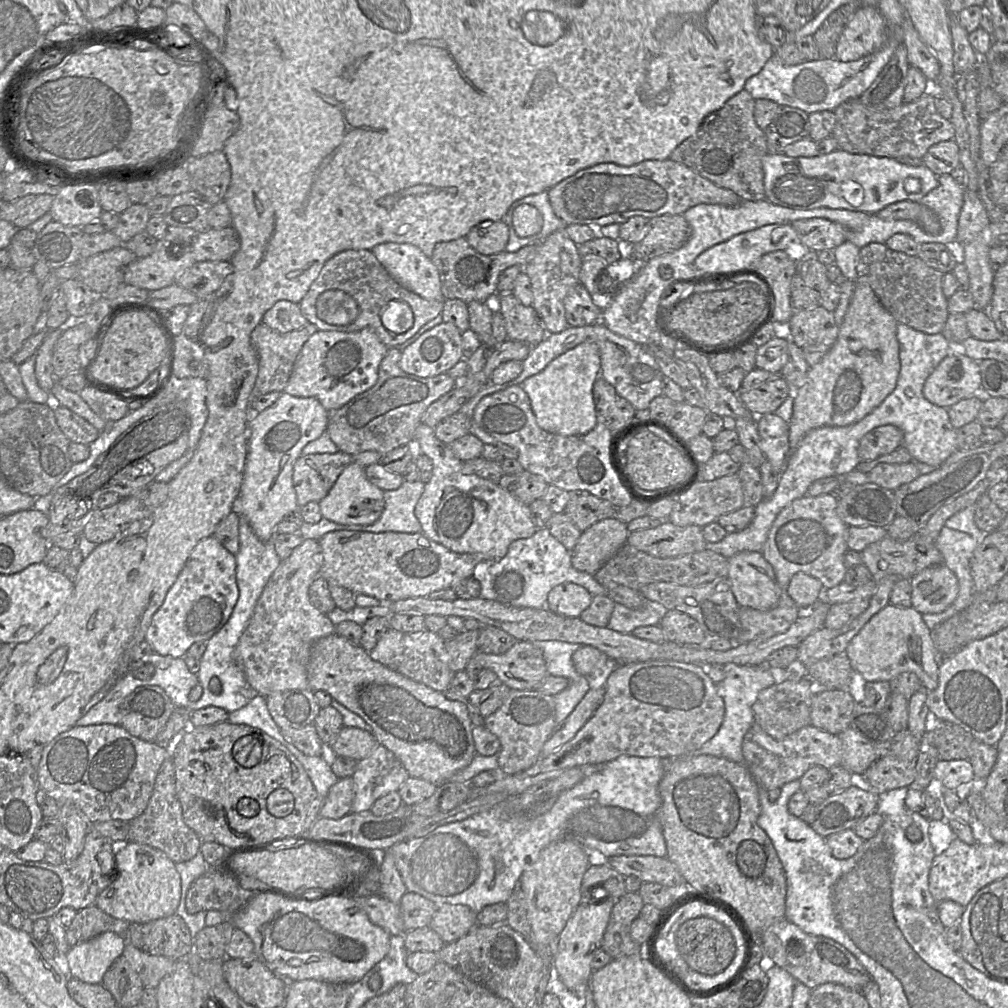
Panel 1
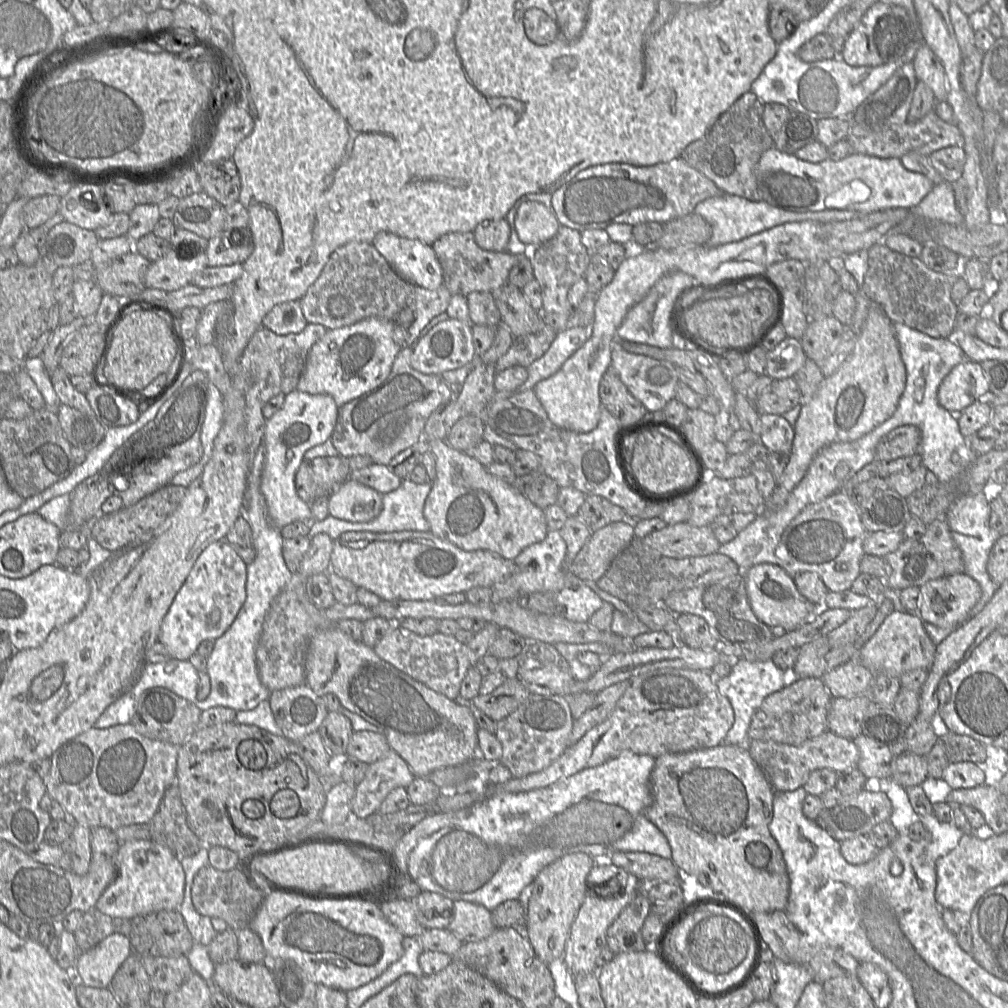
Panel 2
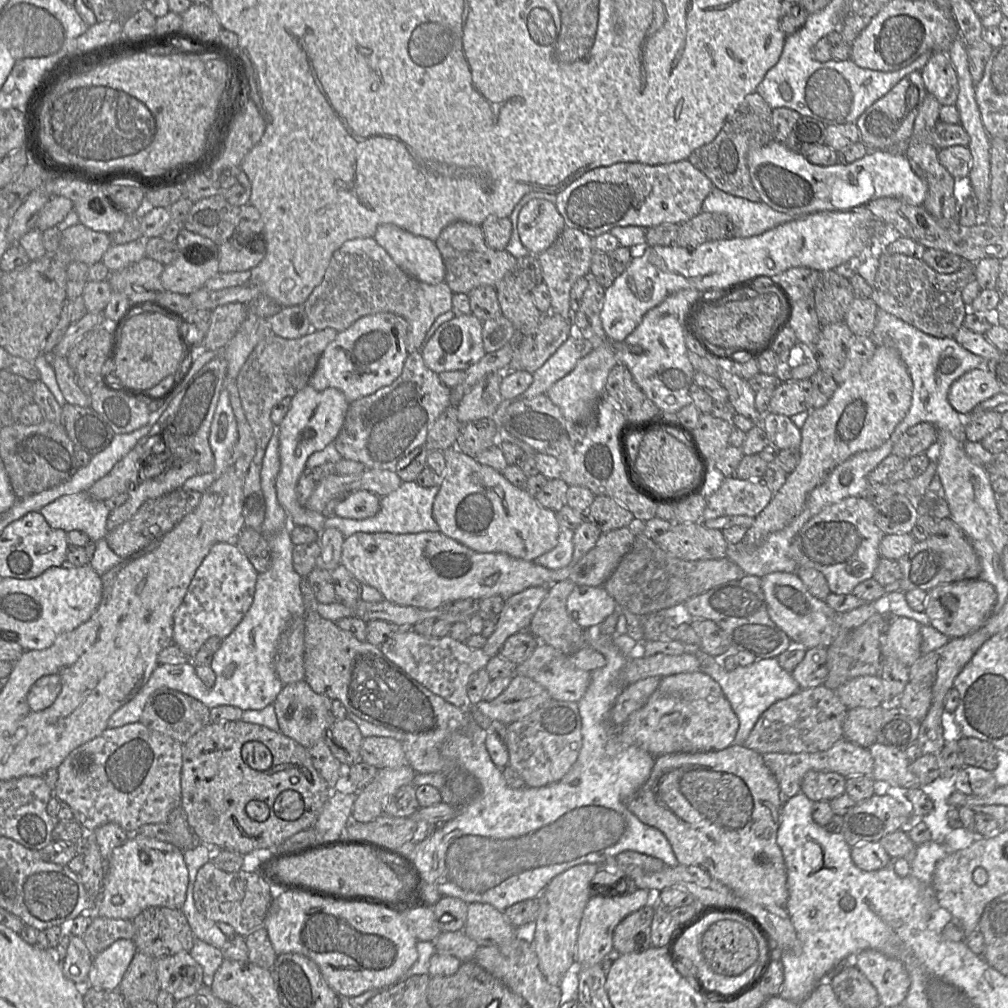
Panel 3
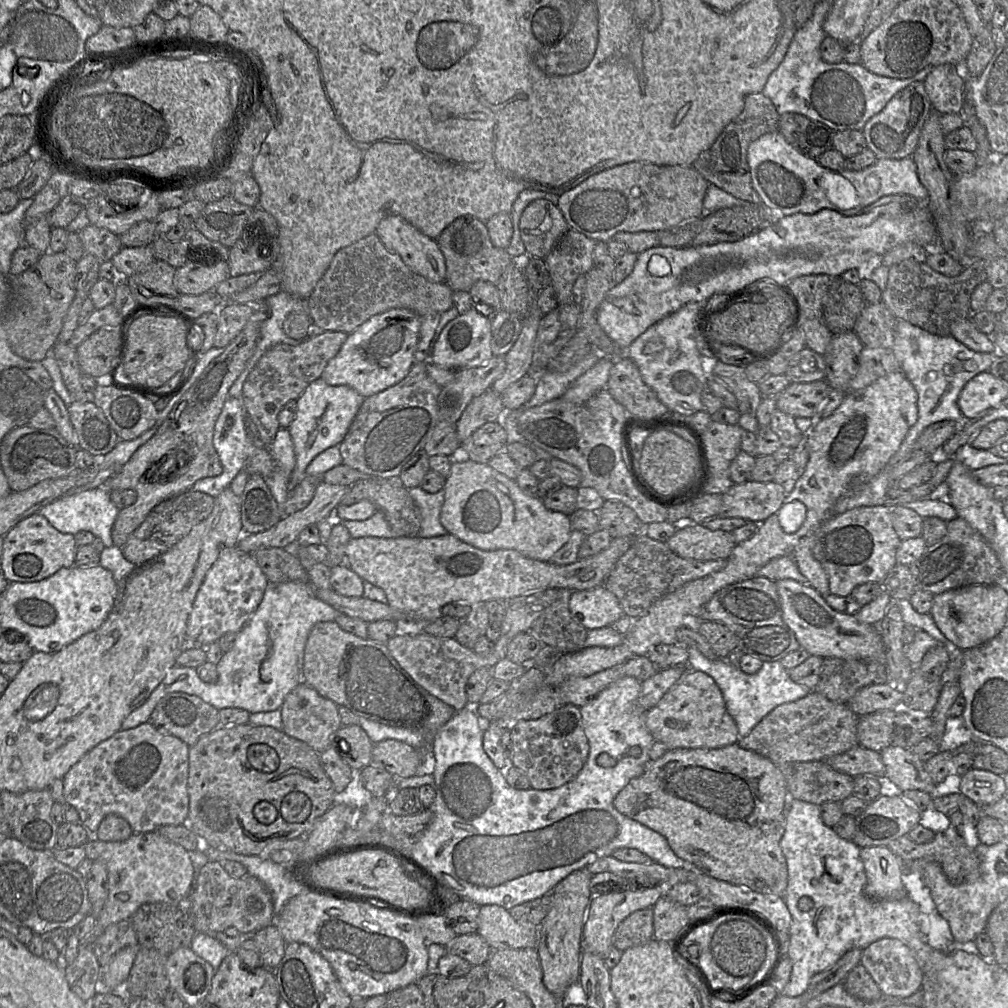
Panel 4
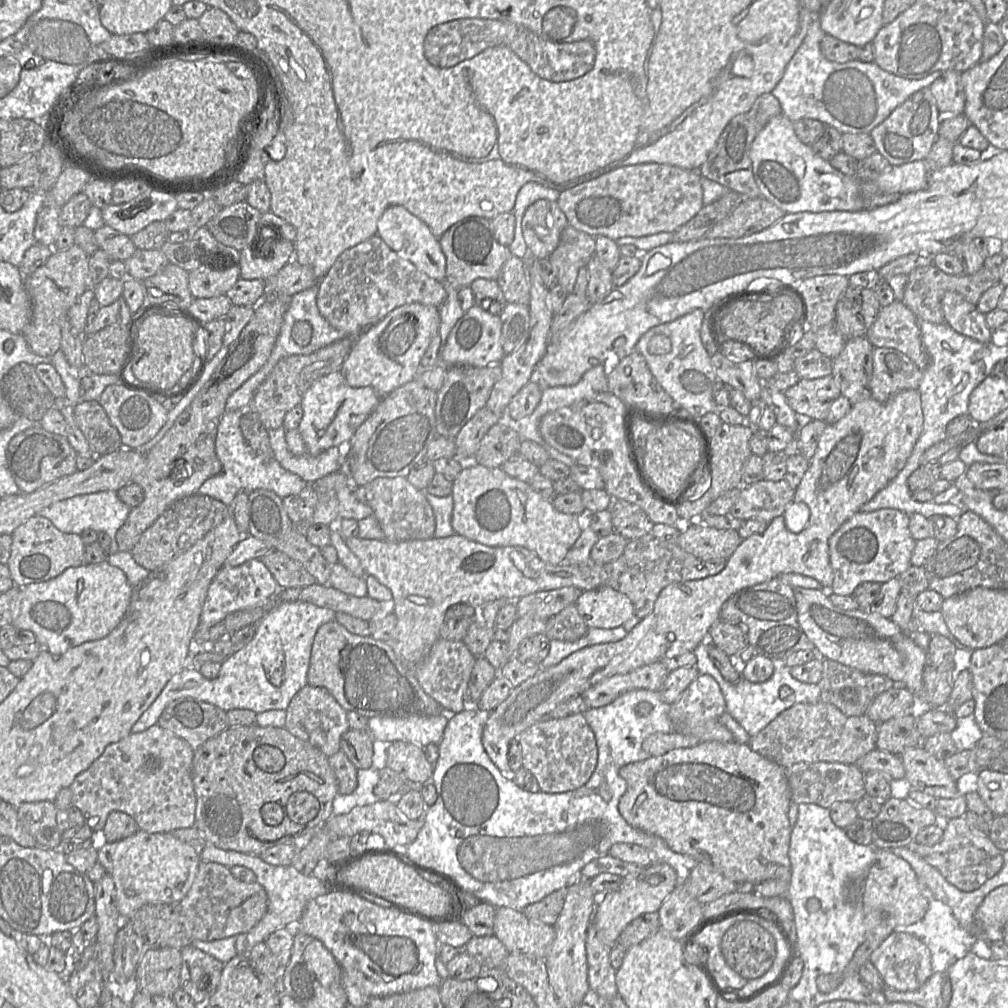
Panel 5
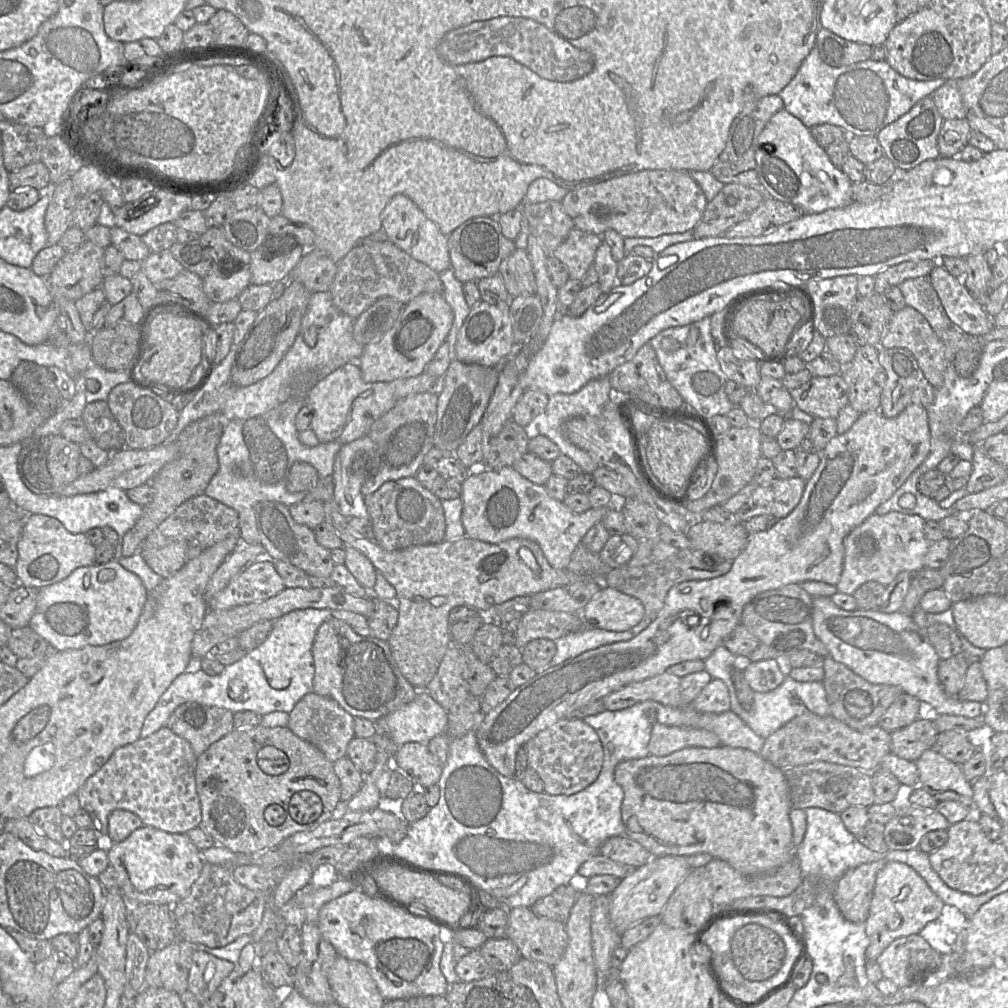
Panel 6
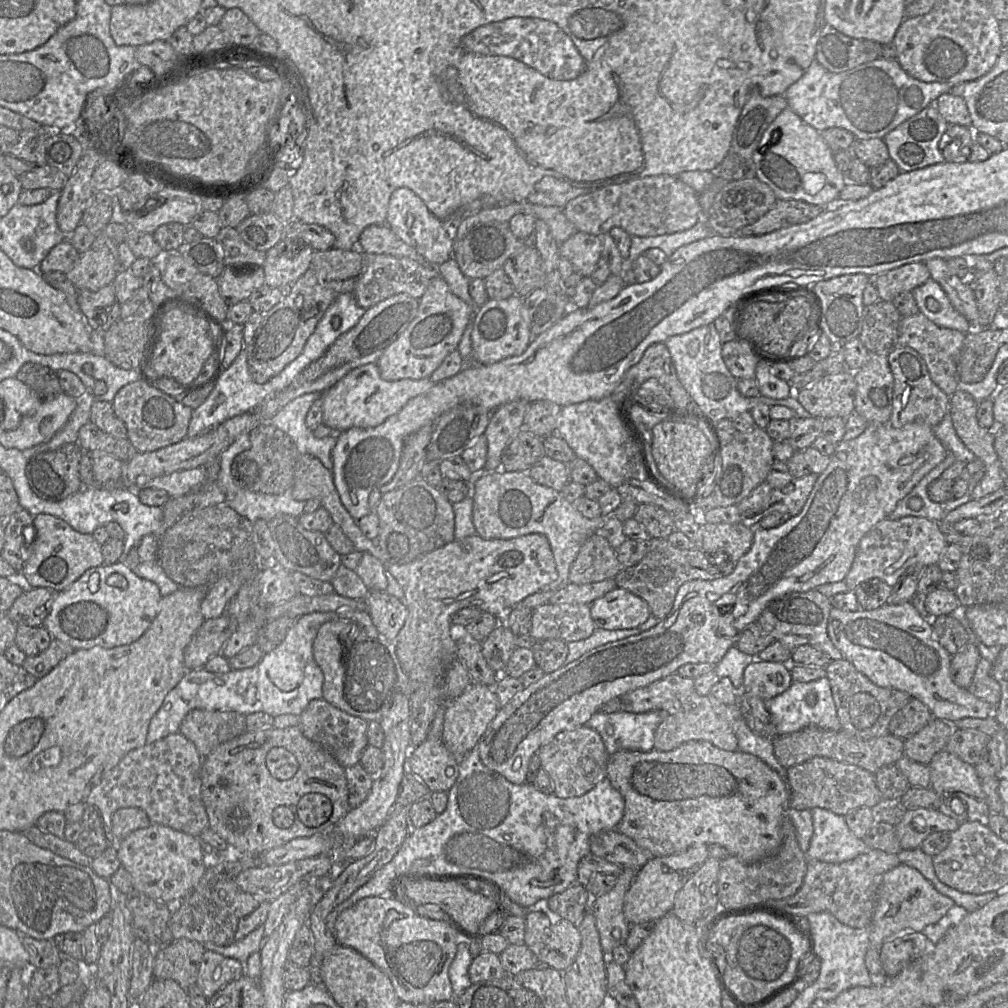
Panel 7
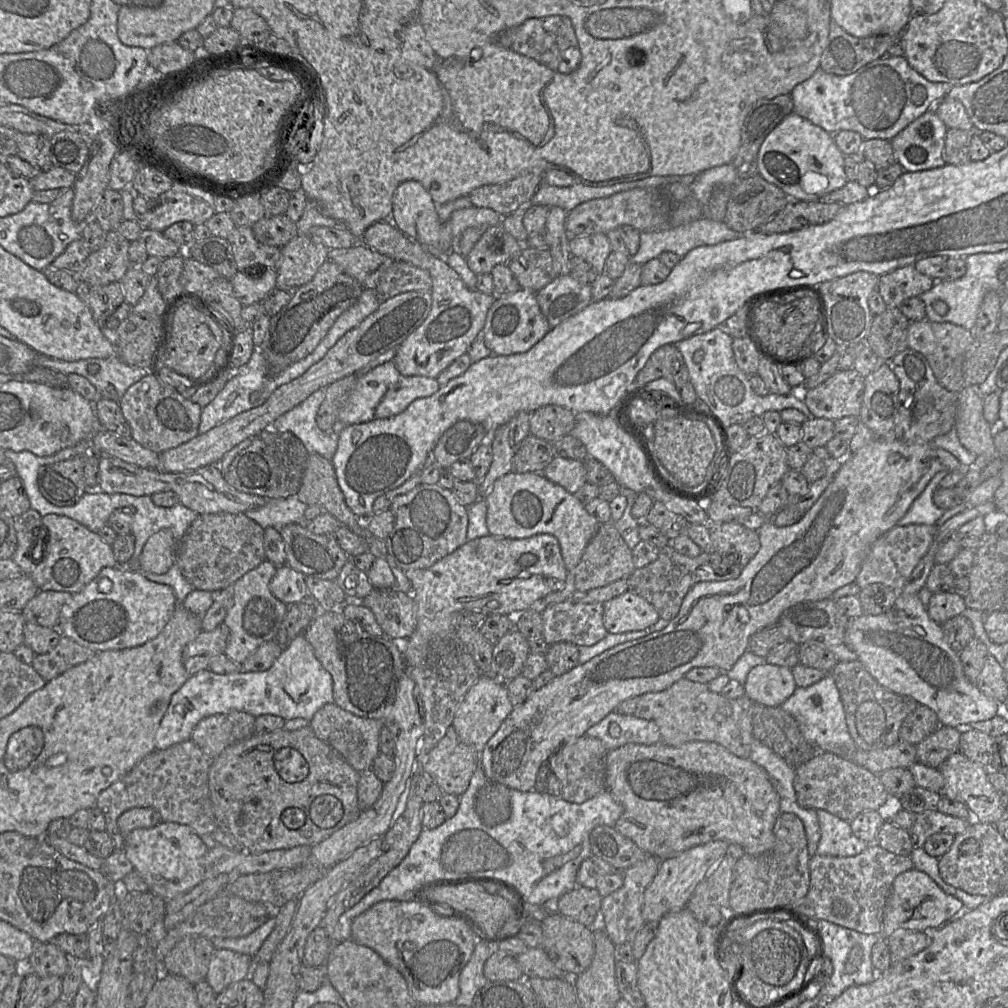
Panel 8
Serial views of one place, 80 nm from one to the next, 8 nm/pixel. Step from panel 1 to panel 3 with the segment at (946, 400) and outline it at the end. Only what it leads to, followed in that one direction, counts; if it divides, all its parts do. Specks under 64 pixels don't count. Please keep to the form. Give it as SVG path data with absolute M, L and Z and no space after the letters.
M977 368L952 383L948 401L965 418L973 414L982 402L999 393L999 385L989 371Z

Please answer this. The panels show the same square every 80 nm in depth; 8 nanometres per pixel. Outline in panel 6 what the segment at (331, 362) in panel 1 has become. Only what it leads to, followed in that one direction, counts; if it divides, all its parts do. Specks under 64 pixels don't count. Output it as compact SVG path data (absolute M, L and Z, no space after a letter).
M441 293L420 294L405 305L399 319L396 321L395 325L389 331L387 331L379 340L373 341L373 342L367 344L364 347L363 352L361 354L361 356L359 357L358 361L350 362L350 363L357 363L359 365L359 368L360 368L361 374L362 374L362 378L365 382L392 382L392 381L395 381L398 379L418 376L425 371L425 367L427 366L427 364L432 360L436 351L439 349L439 347L445 342L445 340L449 334L449 331L451 329L452 323L453 323L453 312L452 312L452 309L449 306L449 304L446 302L443 294L441 294Z

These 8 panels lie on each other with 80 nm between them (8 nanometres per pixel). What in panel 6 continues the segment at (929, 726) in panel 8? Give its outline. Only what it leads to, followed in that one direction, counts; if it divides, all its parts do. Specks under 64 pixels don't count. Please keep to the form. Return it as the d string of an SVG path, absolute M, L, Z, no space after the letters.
M903 692L886 710L878 725L891 733L903 728L919 718L920 701Z

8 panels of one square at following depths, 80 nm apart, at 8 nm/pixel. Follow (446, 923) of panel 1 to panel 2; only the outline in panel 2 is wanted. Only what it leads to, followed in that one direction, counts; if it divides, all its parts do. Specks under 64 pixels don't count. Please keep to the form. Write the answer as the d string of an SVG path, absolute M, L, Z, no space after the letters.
M454 901L453 916L447 929L464 942L480 941L495 930L491 911L469 901Z

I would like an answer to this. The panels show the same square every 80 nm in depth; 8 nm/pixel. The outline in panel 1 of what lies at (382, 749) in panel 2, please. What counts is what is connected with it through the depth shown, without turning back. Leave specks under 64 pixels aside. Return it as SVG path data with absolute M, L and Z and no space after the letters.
M344 726L330 748L337 756L359 761L369 756L378 745L373 733Z

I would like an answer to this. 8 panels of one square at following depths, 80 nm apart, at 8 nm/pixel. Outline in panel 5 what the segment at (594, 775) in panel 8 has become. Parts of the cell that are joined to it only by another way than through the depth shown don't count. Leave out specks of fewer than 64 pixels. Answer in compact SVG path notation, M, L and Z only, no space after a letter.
M584 713L542 720L521 732L516 738L521 745L522 768L534 775L541 792L565 793L576 790L588 782L597 766L596 739Z

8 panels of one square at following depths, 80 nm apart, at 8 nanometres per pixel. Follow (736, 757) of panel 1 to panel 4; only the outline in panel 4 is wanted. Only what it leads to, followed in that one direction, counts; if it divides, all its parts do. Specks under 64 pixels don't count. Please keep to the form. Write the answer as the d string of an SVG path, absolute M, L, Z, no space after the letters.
M694 647L687 649L689 660L686 668L704 672L714 679L723 694L727 711L736 723L740 738L749 735L777 706L800 699L812 691L807 686L794 682L781 661L765 661L757 673L746 674L740 667L730 665L725 659L710 660Z

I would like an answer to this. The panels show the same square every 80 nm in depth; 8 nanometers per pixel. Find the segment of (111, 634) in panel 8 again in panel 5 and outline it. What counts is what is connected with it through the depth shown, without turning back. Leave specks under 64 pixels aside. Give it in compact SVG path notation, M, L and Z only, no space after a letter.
M106 561L69 567L50 580L22 586L13 609L11 625L32 631L43 650L60 655L84 642L102 639L110 634L125 616L133 590L134 587L129 583L126 574Z

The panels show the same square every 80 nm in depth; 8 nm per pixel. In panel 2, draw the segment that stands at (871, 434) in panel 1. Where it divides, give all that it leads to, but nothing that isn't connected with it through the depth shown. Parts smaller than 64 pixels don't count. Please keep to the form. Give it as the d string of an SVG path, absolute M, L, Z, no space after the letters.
M913 425L899 426L884 435L876 446L876 460L889 461L918 453L920 430Z

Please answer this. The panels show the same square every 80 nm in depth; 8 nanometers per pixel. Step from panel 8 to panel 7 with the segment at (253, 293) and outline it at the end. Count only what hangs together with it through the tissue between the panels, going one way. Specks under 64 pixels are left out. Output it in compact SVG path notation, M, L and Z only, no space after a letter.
M245 265L242 268L227 266L225 270L216 278L219 292L227 304L233 305L240 301L247 300L257 289L265 285L265 274L263 267L255 265Z

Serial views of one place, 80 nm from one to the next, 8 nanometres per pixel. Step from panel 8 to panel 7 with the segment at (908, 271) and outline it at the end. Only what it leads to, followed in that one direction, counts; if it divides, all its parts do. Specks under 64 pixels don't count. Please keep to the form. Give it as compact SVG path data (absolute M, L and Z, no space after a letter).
M914 262L879 274L875 277L875 283L880 299L892 302L900 293L911 292L929 278L931 276L926 263Z

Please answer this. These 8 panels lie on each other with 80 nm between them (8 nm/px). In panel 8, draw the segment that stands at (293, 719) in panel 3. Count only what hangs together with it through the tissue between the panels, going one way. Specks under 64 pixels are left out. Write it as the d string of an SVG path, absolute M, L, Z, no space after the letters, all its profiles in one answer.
M333 702L323 705L309 721L309 726L319 739L333 747L357 771L371 769L380 753L379 735L384 726L381 719L354 715Z

